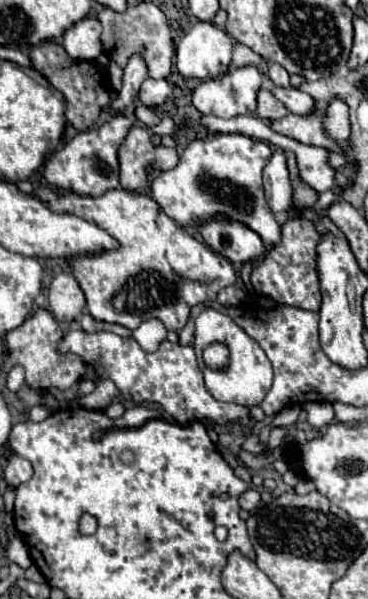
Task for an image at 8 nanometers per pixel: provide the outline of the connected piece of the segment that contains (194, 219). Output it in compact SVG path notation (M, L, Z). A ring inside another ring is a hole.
M215 134L209 140L197 138L189 142L173 170L153 178L151 196L179 226L199 226L211 216L233 220L235 212L235 218L241 224L257 232L267 246L275 246L281 240L281 228L267 206L261 184L261 172L271 160L271 154L273 150L267 142L245 134Z

